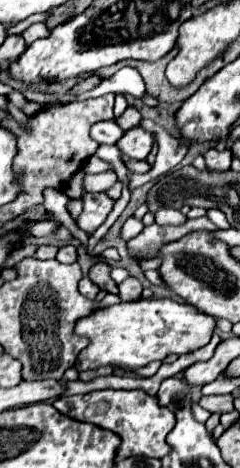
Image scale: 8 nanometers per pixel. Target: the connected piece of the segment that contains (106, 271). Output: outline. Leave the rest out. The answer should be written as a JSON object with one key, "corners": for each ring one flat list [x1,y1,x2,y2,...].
{"corners":[[95,262,89,270,89,278,95,280,95,284,99,284,101,290,107,290,107,292,117,292,117,284,113,282,111,278,111,270,113,266,107,264,107,262]]}

